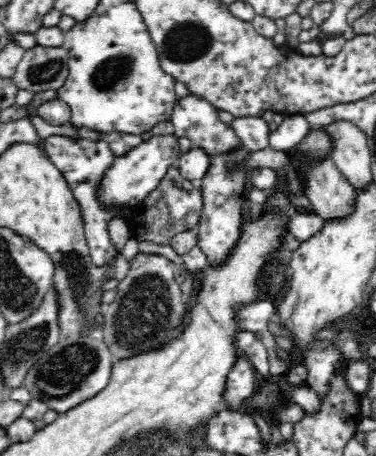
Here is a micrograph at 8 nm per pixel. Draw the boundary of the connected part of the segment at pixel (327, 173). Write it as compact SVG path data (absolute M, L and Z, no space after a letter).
M332 158L323 159L318 166L308 170L310 173L308 173L307 179L307 198L314 207L314 213L326 222L343 221L344 218L350 218L352 214L355 214L358 194L334 165Z

